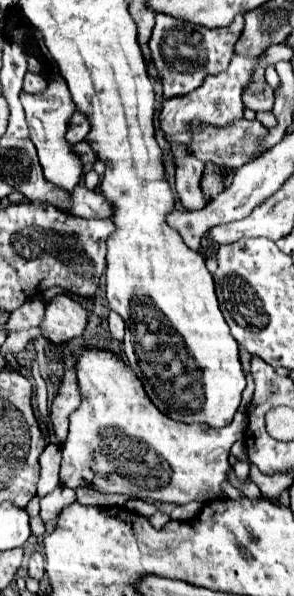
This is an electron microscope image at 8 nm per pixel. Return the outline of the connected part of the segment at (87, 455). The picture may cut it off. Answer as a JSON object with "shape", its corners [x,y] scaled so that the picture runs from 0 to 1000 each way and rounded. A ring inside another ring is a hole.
{"shape":[[[344,581],[262,591],[262,638],[282,671],[269,688],[255,688],[235,701],[235,732],[214,745],[207,785],[241,785],[228,789],[241,812],[214,815],[303,815],[337,826],[398,826],[507,842],[582,846],[765,836],[752,812],[772,809],[772,792],[786,789],[772,768],[793,742],[833,730],[833,691],[806,690],[793,708],[765,718],[595,708],[534,688],[459,624]],[[364,721],[412,721],[439,732],[452,755],[507,755],[507,775],[493,775],[493,782],[439,785],[439,795],[418,795],[405,772],[371,762],[378,752],[364,748]]]}

